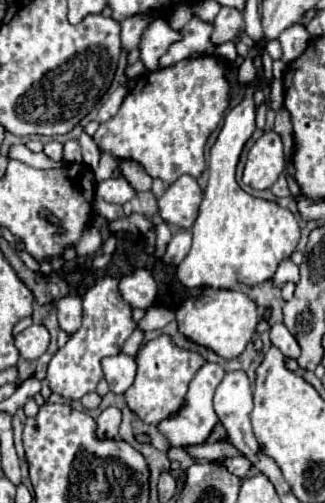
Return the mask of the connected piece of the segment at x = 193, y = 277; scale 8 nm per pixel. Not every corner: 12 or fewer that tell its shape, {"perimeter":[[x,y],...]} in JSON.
{"perimeter":[[252,92],[226,114],[176,268],[186,289],[262,284],[298,246],[295,215],[236,182]]}

